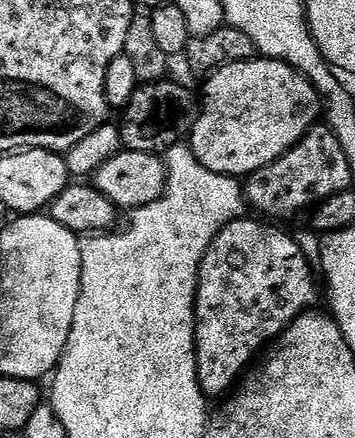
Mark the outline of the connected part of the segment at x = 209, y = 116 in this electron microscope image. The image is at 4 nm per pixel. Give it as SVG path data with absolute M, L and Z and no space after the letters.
M255 58L253 60L245 60L244 62L232 62L225 64L223 68L216 69L215 72L209 73L205 77L206 85L202 88L202 109L198 112L198 117L194 120L194 125L190 128L190 140L188 139L188 147L194 152L194 157L199 160L208 170L212 170L216 174L224 174L225 176L233 176L235 178L245 178L252 175L256 170L260 170L264 166L268 166L272 162L276 162L276 158L280 158L292 146L298 144L300 138L304 134L315 127L318 116L318 104L320 105L317 93L309 86L309 83L298 73L279 60L267 60L265 58Z

